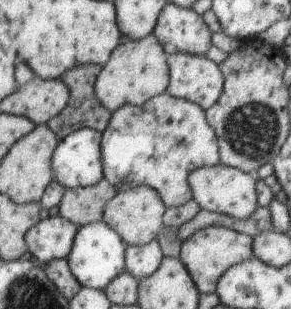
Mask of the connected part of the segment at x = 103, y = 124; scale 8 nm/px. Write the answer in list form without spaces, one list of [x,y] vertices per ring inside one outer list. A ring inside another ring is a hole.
[[[82,64],[74,68],[67,69],[59,78],[66,83],[70,90],[70,99],[66,107],[57,116],[47,121],[47,126],[55,137],[61,140],[69,133],[80,128],[92,128],[102,131],[108,126],[108,117],[112,117],[112,112],[104,107],[104,104],[95,96],[94,83],[99,72],[102,71],[98,64]]]

